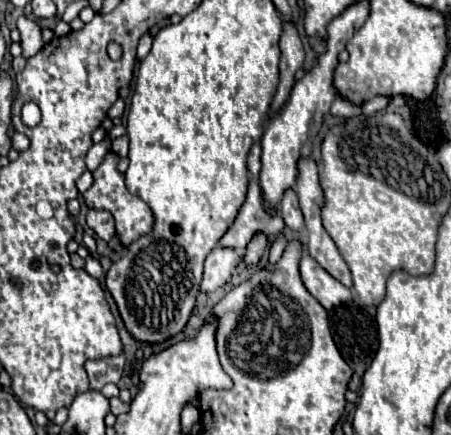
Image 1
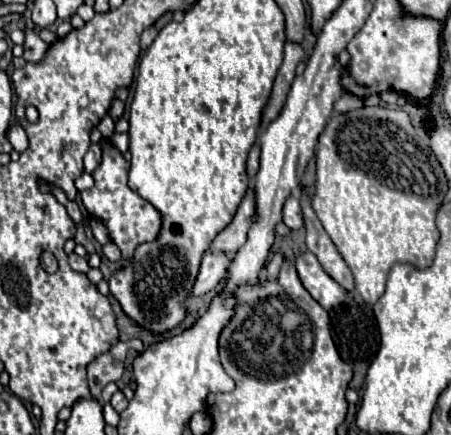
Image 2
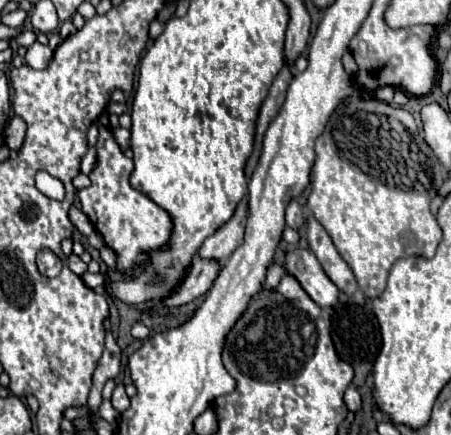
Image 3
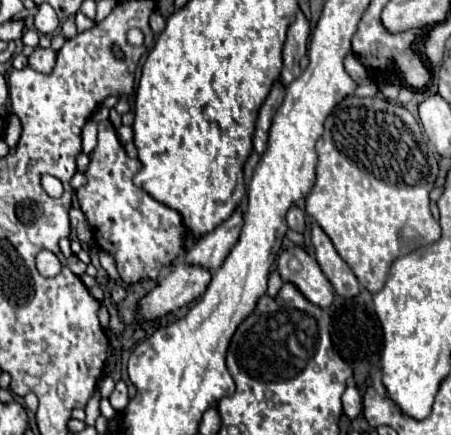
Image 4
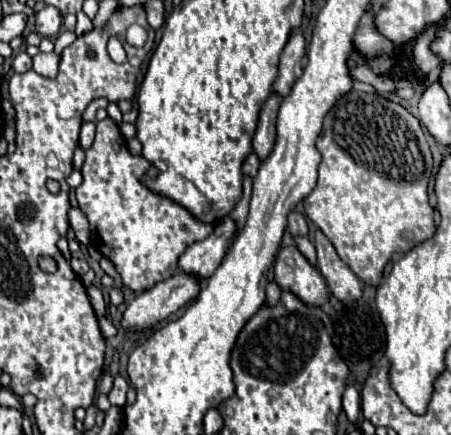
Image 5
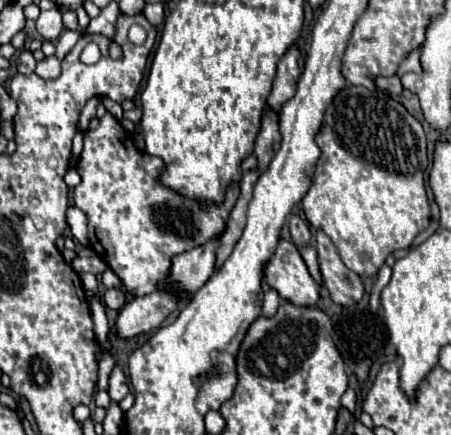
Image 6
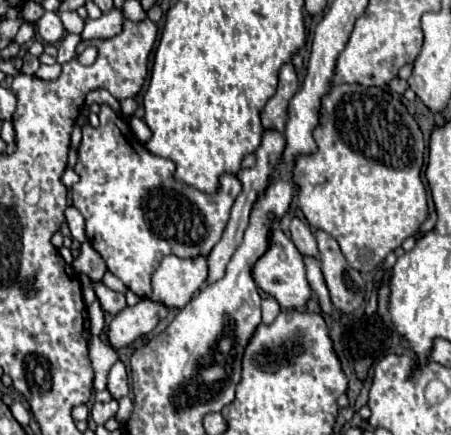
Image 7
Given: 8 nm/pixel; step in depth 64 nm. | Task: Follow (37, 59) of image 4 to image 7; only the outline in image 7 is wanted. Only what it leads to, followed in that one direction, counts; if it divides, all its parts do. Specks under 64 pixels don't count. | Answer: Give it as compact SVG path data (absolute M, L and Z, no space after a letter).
M40 64L40 68L36 70L36 76L40 80L56 80L60 76L60 64L54 64L54 66L44 66Z

